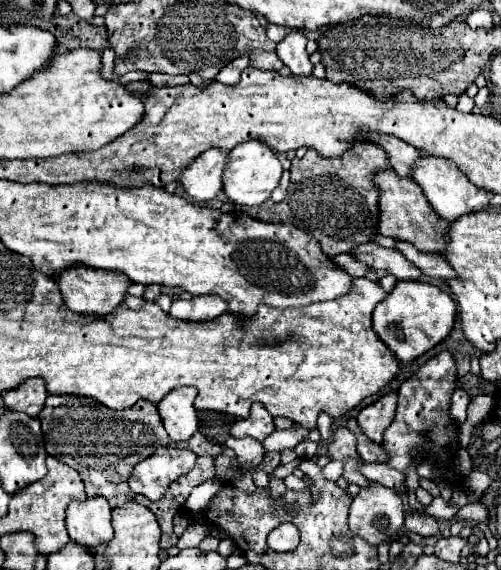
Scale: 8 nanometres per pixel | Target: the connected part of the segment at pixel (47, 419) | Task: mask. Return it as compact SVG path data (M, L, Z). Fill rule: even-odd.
M54 395L46 397L44 409L40 411L40 423L46 443L46 453L64 461L72 469L76 469L86 485L86 495L104 495L110 507L122 507L126 501L136 499L146 505L158 519L162 527L162 547L174 547L178 537L172 531L172 519L186 499L160 499L152 503L150 499L136 495L128 487L128 471L134 469L138 461L148 457L156 447L174 445L168 437L158 409L150 401L138 401L132 409L114 411L106 405L92 401L92 397L76 397L76 395Z

